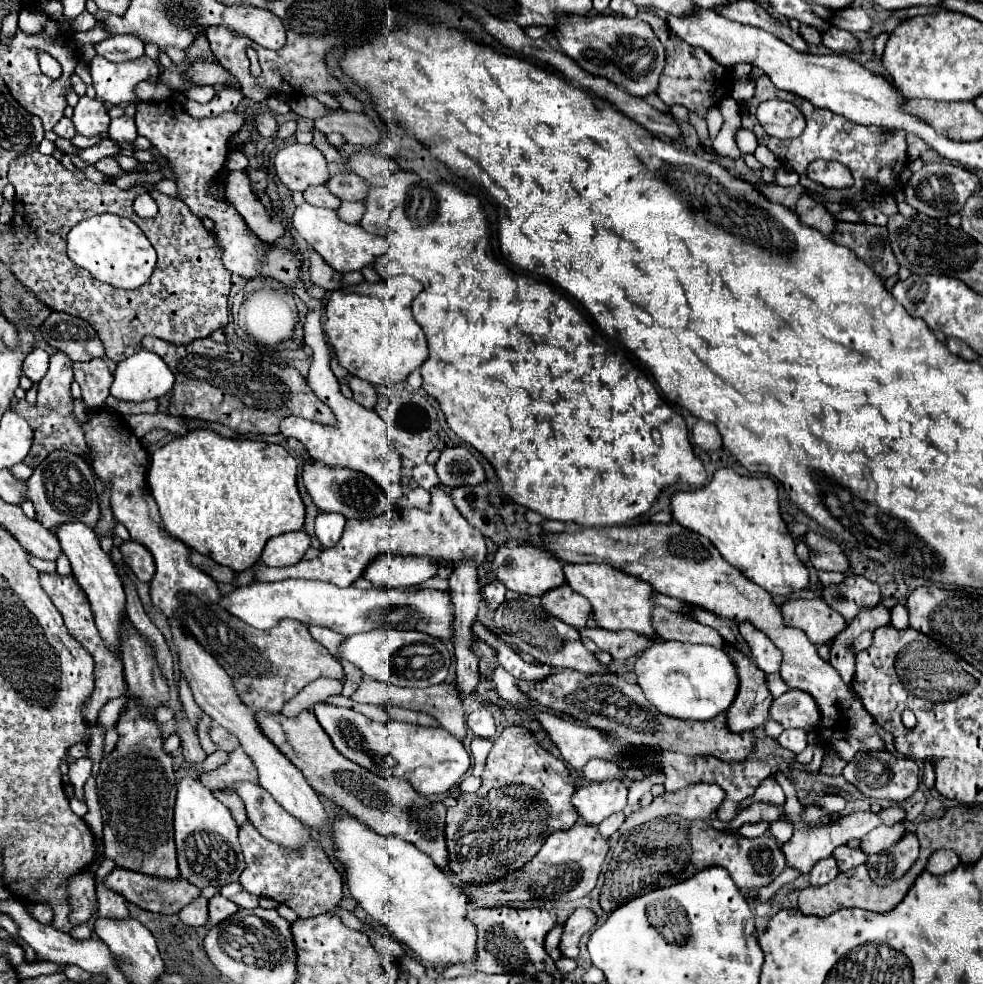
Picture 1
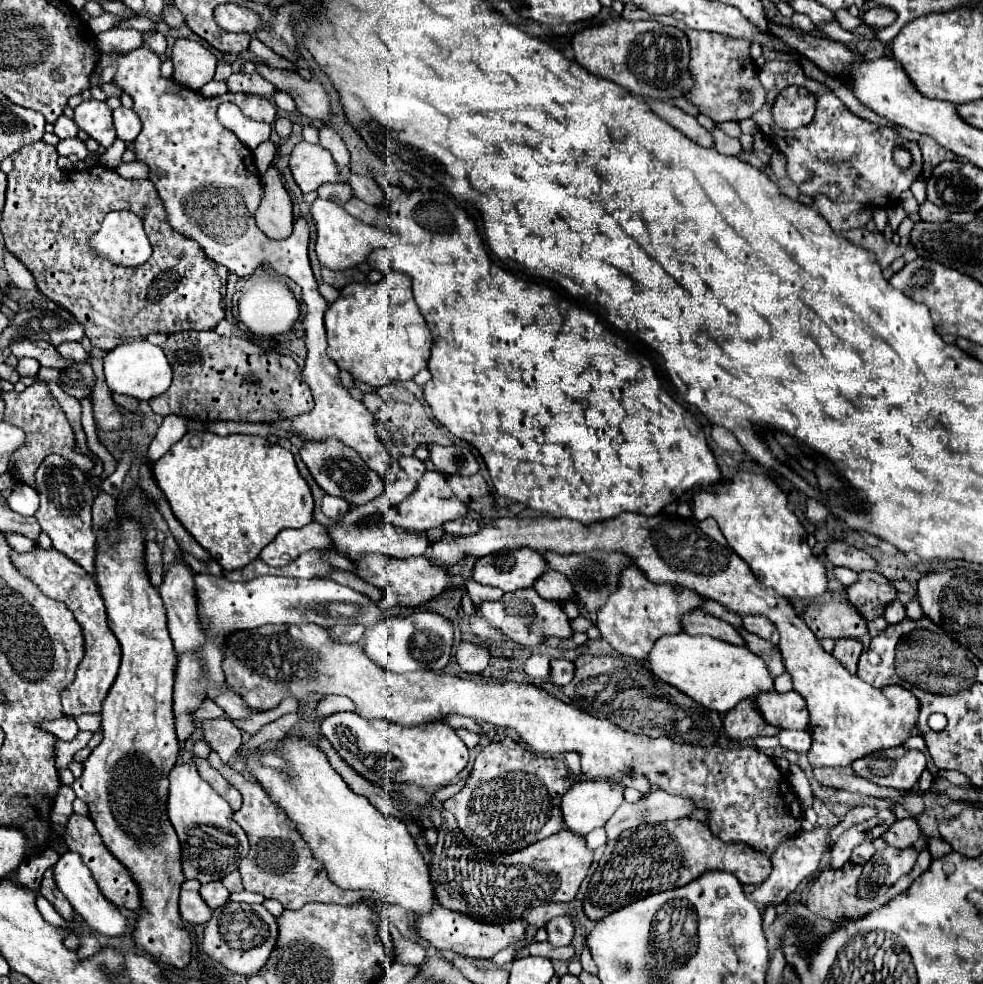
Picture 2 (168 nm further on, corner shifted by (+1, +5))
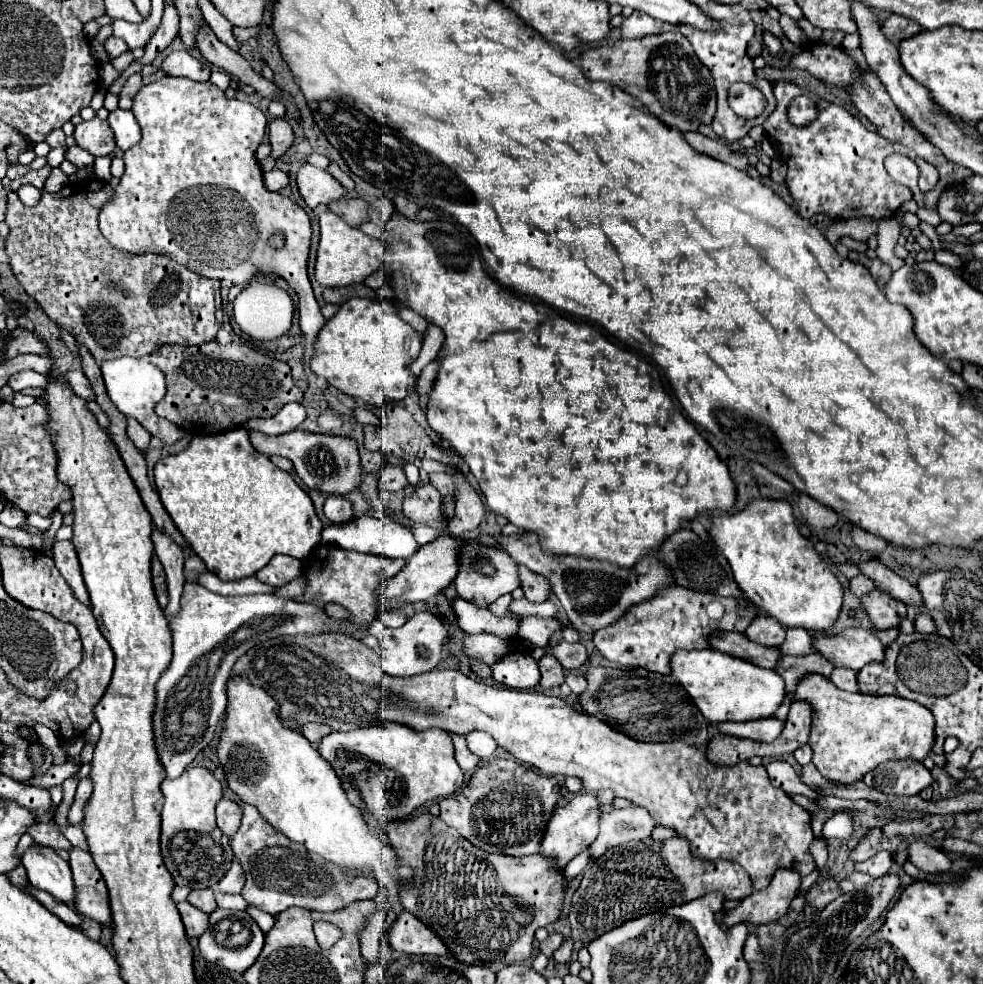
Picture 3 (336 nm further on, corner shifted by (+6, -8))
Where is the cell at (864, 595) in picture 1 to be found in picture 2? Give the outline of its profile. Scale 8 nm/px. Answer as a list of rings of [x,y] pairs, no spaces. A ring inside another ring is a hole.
[[[862,571],[858,573],[858,581],[846,587],[846,595],[864,619],[876,619],[882,615],[884,605],[894,601],[898,593],[880,573]]]

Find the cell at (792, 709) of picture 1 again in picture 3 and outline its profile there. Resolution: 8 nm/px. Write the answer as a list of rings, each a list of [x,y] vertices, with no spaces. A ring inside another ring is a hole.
[[[765,718],[763,722],[723,722],[719,724],[721,734],[735,738],[747,738],[755,742],[773,742],[783,730],[783,722],[777,718]]]

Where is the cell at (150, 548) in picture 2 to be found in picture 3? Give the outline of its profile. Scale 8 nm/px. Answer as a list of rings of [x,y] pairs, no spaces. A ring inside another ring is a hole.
[[[153,556],[151,570],[153,570],[153,586],[155,586],[157,602],[159,602],[161,608],[165,608],[165,606],[169,604],[169,598],[167,598],[167,584],[165,584],[165,572],[163,572],[163,566],[161,566],[161,562],[159,562],[157,556]]]

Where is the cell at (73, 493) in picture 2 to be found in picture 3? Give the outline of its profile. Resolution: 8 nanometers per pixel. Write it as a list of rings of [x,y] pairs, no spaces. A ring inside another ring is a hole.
[[[55,542],[53,544],[53,560],[55,560],[55,566],[59,568],[61,576],[71,586],[73,596],[81,604],[91,606],[89,594],[87,594],[87,586],[85,586],[83,576],[81,576],[81,564],[79,564],[79,558],[77,558],[77,552],[75,552],[73,544],[71,542]]]

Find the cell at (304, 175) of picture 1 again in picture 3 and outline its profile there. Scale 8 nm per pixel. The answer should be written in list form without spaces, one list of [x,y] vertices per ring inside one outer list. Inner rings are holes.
[[[311,164],[301,166],[297,172],[297,186],[309,208],[335,202],[345,194],[345,188],[329,172],[319,170]]]

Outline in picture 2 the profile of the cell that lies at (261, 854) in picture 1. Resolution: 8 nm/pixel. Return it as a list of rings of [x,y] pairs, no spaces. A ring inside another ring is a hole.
[[[210,751],[208,761],[240,791],[244,799],[244,805],[234,813],[234,821],[246,831],[250,841],[250,853],[240,861],[238,867],[246,891],[262,893],[266,899],[278,899],[286,909],[300,909],[306,903],[316,901],[350,905],[364,899],[364,893],[344,891],[328,879],[324,867],[314,859],[314,853],[300,835],[298,827],[288,817],[284,817],[284,811],[268,797],[268,793],[258,783],[248,781],[232,767],[226,767],[216,751]]]

